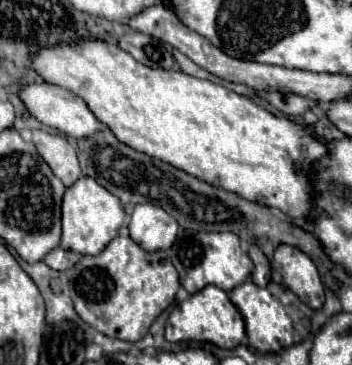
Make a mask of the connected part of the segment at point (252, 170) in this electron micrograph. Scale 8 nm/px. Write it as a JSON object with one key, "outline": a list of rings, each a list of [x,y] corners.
{"outline":[[[91,37],[89,41],[81,41],[81,45],[53,45],[53,49],[33,53],[33,71],[43,81],[77,93],[77,97],[89,105],[93,115],[107,125],[123,145],[171,163],[173,167],[215,187],[233,191],[243,199],[277,207],[295,219],[309,215],[311,183],[307,179],[307,167],[327,153],[323,141],[313,137],[305,127],[285,117],[275,117],[249,97],[237,95],[211,81],[191,77],[183,71],[149,69],[117,45]]]}

